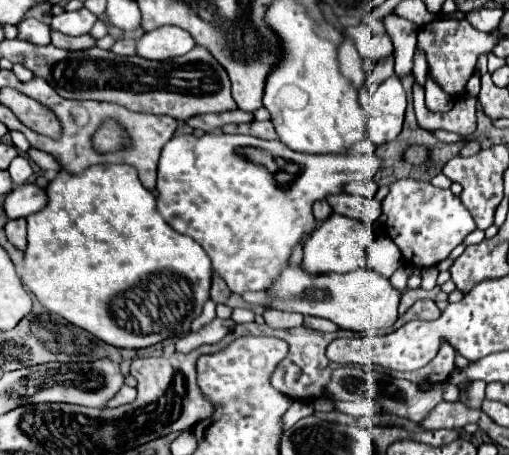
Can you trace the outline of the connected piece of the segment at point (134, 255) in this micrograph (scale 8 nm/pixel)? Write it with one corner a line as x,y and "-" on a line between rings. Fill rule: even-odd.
100,164
100,166
90,166
86,168
82,174
70,174
70,172
58,172
58,178
50,180
50,184
46,186
46,196
48,202
46,206
36,212
34,216
28,216
28,248
24,252
24,266
22,266
22,282
28,286
28,290
38,298
38,302
48,310
54,312
62,318
66,318
70,324
84,328
86,332
98,336
100,340
106,340
108,344
114,344
118,348
144,348
144,346
152,346
158,344
166,338
172,336
184,336
190,332
190,324
196,316
200,316
204,302
210,298
210,280
212,280
212,264
208,254
204,252
204,248
176,232
174,228
170,228
164,218
160,216
158,208
156,208
156,196
146,190
140,180
138,180
138,172
132,166
126,164

